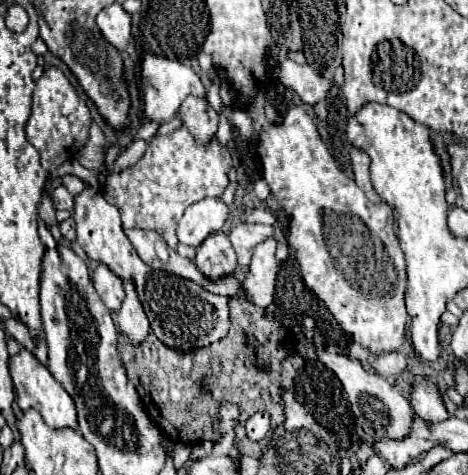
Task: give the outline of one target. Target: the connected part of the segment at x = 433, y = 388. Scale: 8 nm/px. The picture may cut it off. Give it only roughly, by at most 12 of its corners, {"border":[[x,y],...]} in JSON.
{"border":[[415,377],[411,405],[419,417],[449,417],[435,383]]}

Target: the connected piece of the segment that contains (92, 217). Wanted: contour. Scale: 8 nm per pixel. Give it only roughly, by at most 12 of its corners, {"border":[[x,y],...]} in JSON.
{"border":[[103,193],[75,197],[77,243],[133,279],[151,331],[181,351],[229,331],[229,297],[145,265]]}

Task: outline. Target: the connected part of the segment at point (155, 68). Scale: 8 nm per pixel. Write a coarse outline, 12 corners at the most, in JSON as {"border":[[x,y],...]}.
{"border":[[147,55],[145,117],[171,119],[187,95],[205,97],[191,67]]}

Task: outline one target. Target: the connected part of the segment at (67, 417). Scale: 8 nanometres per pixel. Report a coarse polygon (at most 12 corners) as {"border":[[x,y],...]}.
{"border":[[33,353],[9,359],[17,405],[79,429],[71,395]]}

